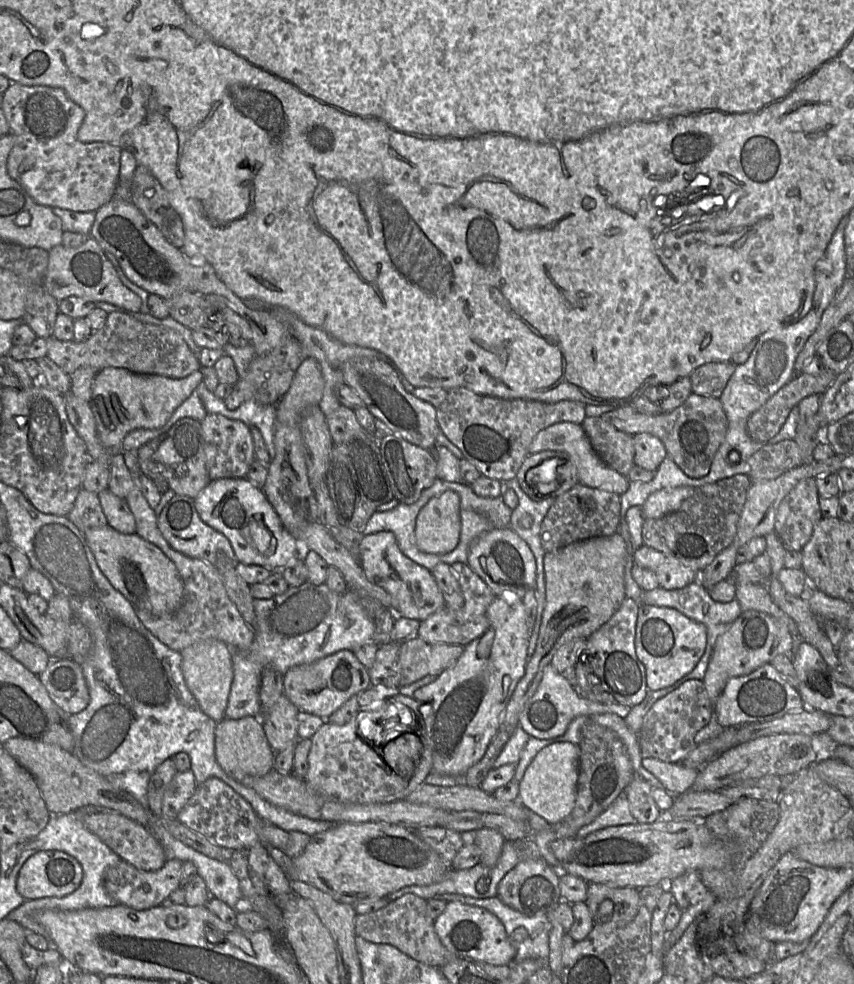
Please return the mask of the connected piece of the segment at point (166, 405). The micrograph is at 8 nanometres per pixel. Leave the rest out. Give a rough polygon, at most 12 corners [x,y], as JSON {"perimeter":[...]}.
{"perimeter":[[102,369],[89,401],[101,444],[164,426],[201,382]]}

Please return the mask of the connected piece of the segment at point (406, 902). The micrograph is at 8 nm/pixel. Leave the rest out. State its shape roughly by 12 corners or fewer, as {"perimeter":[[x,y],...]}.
{"perimeter":[[405,894],[357,914],[358,937],[441,968],[442,944],[426,899]]}

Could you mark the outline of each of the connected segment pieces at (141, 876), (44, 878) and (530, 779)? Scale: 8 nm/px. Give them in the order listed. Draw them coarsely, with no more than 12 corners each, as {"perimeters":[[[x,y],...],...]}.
{"perimeters":[[[121,859],[104,888],[135,910],[161,905],[181,887],[182,861],[144,871]],[[58,850],[32,855],[16,890],[25,900],[73,893],[83,868]],[[579,746],[542,748],[521,804],[551,825],[576,803]]]}

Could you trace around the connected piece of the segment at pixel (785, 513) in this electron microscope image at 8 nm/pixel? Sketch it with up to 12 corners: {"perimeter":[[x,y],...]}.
{"perimeter":[[816,478],[781,501],[774,533],[800,551],[822,519]]}

